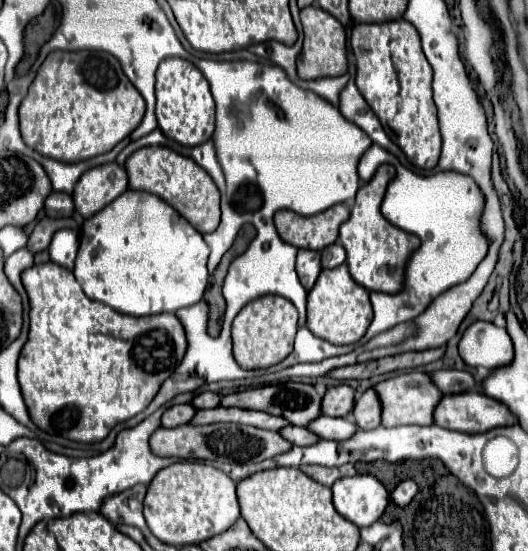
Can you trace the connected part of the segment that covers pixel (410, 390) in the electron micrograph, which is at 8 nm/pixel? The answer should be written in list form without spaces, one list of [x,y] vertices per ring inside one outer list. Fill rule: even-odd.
[[[411,371],[397,377],[391,377],[387,381],[377,383],[375,393],[381,399],[383,413],[381,413],[381,425],[383,427],[397,427],[397,425],[431,425],[433,423],[433,409],[441,399],[439,389],[431,383],[427,373]]]

